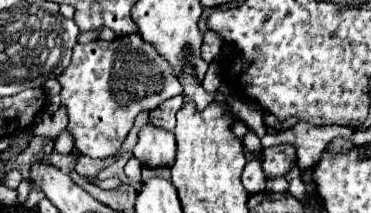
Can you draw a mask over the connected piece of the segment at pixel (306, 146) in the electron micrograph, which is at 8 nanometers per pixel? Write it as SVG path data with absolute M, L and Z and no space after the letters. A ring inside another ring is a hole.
M298 121L294 127L280 131L280 133L266 133L262 135L262 147L267 148L270 145L280 145L280 143L292 143L298 149L298 163L300 169L316 165L320 161L320 155L324 147L337 137L350 137L355 133L350 127L326 125L326 129L318 125L310 125L306 121Z

